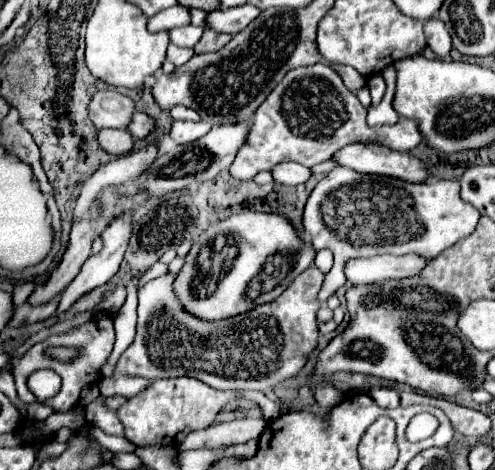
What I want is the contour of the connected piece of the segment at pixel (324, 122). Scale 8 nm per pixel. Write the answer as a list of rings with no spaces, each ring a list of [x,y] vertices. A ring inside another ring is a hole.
[[[314,64],[288,72],[270,96],[260,104],[248,132],[248,140],[240,146],[230,174],[238,180],[250,180],[262,170],[272,170],[280,162],[300,162],[316,166],[332,158],[340,148],[356,142],[380,142],[398,152],[410,152],[422,142],[416,120],[400,118],[392,126],[378,130],[366,126],[366,108],[344,86],[338,72],[328,64]]]

